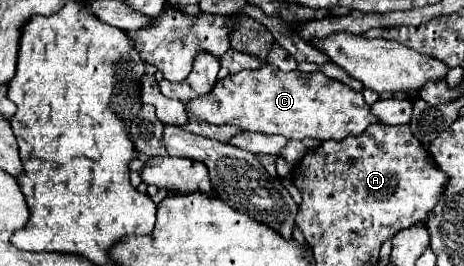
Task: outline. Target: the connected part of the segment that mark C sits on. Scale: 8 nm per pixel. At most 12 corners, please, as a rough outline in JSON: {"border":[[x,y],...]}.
{"border":[[323,72],[229,74],[187,114],[245,132],[343,140],[377,122]]}

